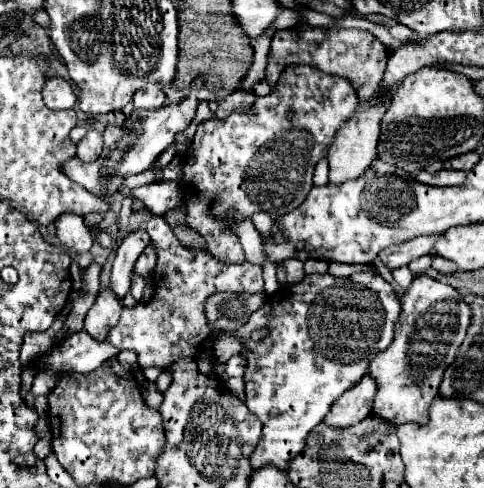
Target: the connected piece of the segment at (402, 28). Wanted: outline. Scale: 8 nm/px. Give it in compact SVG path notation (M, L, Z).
M402 23L392 25L388 31L390 31L390 35L392 35L394 39L398 39L398 41L408 41L408 39L412 37L412 29L406 27L406 25L402 25Z

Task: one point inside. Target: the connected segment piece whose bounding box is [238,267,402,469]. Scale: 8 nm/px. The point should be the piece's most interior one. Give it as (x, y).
(323, 332)

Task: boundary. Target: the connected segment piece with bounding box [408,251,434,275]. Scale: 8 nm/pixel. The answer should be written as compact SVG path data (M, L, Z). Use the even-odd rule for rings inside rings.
M432 251L430 255L426 255L426 257L420 257L420 259L412 261L412 263L408 263L408 269L410 269L414 275L424 273L424 271L430 267L430 257L432 257L432 255L434 255L434 251Z

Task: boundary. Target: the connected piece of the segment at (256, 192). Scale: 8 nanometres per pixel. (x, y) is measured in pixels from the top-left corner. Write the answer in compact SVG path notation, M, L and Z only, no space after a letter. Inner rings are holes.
M290 65L284 69L270 95L256 97L248 109L234 111L226 119L202 121L188 149L188 159L182 167L184 175L180 179L188 229L204 237L208 251L216 259L224 263L244 263L246 255L238 235L232 231L234 225L260 211L270 213L272 221L276 221L280 215L300 207L312 189L312 173L316 163L328 153L338 129L354 115L356 107L356 91L352 91L352 87L348 87L348 83L344 83L338 75L328 75L306 65Z

